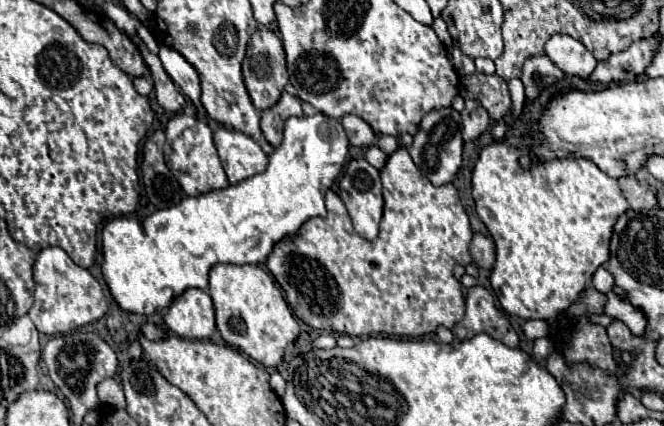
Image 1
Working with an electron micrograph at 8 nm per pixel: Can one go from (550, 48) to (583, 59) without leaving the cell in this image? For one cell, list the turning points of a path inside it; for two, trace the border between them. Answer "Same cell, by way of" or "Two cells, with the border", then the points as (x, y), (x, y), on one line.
Same cell, by way of (567, 59)

